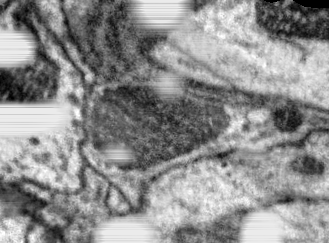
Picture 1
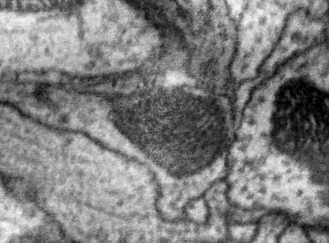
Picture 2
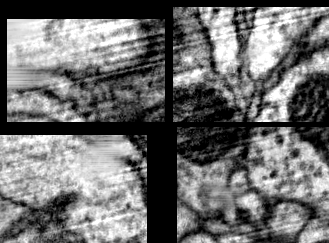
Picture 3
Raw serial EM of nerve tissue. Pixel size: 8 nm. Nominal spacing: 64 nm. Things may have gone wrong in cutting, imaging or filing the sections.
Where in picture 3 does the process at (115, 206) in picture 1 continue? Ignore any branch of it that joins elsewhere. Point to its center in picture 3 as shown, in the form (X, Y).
(230, 212)

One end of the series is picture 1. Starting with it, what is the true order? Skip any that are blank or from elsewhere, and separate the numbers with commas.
1, 2, 3

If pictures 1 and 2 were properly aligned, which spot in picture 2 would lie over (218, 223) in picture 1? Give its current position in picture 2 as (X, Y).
(90, 208)

